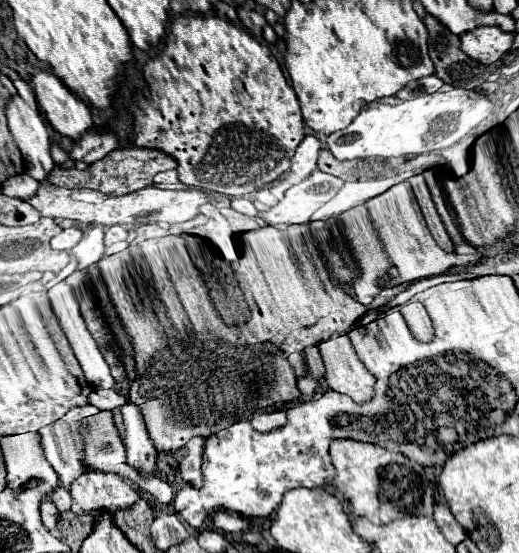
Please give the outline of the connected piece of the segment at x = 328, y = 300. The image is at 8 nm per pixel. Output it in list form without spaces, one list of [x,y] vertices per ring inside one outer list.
[[[265,226],[243,233],[241,258],[237,262],[231,262],[231,268],[239,280],[239,288],[245,294],[247,302],[251,302],[251,318],[245,326],[253,332],[261,330],[263,342],[275,342],[277,348],[283,348],[283,352],[303,354],[307,345],[317,345],[337,332],[349,332],[365,312],[383,308],[399,292],[411,286],[411,282],[407,282],[395,288],[387,288],[373,300],[373,304],[359,304],[341,288],[333,286],[311,242],[307,226],[297,226],[296,230],[293,226],[284,230],[284,234],[275,226]]]

